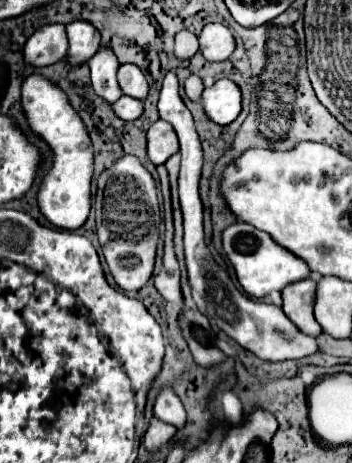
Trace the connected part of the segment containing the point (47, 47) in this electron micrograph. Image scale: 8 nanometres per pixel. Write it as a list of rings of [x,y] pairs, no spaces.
[[[50,24],[40,28],[36,34],[32,34],[24,46],[24,62],[42,68],[56,64],[66,56],[68,50],[68,40],[64,26],[60,24]]]

